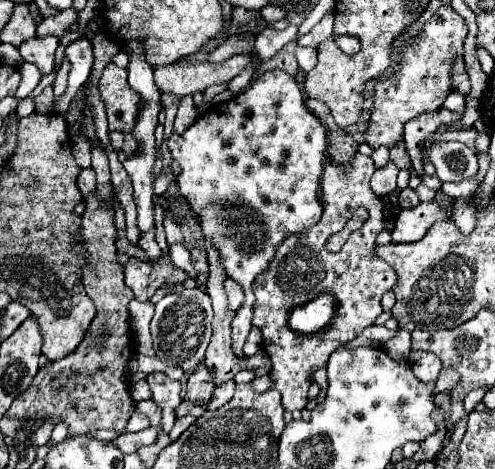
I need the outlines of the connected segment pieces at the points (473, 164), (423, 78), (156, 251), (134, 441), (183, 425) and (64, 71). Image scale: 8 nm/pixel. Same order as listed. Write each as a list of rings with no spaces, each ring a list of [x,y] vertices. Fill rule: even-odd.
[[[440,141],[434,143],[428,151],[422,151],[422,157],[428,157],[434,163],[440,181],[460,183],[464,179],[474,177],[478,171],[476,153],[464,143]]]
[[[448,3],[442,5],[422,27],[422,31],[412,37],[410,43],[404,43],[404,49],[402,49],[402,57],[400,57],[400,63],[396,67],[396,71],[386,79],[386,81],[380,81],[376,87],[374,87],[374,105],[372,105],[372,115],[370,115],[370,121],[366,125],[366,143],[372,147],[372,149],[378,149],[380,146],[385,146],[388,149],[392,149],[403,136],[404,125],[422,115],[422,113],[430,113],[430,111],[438,111],[444,103],[444,99],[448,97],[448,93],[452,91],[452,67],[454,67],[454,61],[458,57],[464,57],[464,39],[468,35],[468,27],[466,27],[466,21],[462,19],[462,15],[458,15]]]
[[[146,235],[144,237],[140,237],[140,241],[138,241],[138,245],[144,249],[144,253],[150,257],[150,259],[158,259],[160,257],[160,247],[158,247],[158,243],[154,241],[154,239],[148,239]]]
[[[150,427],[150,429],[138,431],[138,433],[118,435],[112,443],[114,443],[122,453],[132,453],[132,451],[138,451],[140,447],[144,447],[144,445],[152,445],[154,439],[156,439],[156,433],[158,433],[158,429],[156,429],[156,427]]]
[[[188,415],[188,417],[182,417],[182,419],[176,419],[176,425],[174,425],[172,431],[170,431],[170,439],[176,441],[176,439],[178,439],[178,437],[180,437],[180,435],[182,435],[194,421],[196,421],[196,419],[190,417],[190,415]]]
[[[64,57],[60,69],[57,73],[55,81],[53,82],[52,88],[54,92],[54,99],[58,99],[64,94],[67,87],[68,73],[70,70],[70,65],[66,57]]]

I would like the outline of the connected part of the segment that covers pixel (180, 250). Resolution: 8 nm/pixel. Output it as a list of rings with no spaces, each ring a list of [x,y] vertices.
[[[180,243],[170,245],[170,259],[172,259],[172,263],[174,263],[176,267],[184,269],[190,277],[198,277],[198,271],[194,269],[194,263],[192,263],[192,259],[190,259],[190,251],[188,251],[184,245],[180,245]]]

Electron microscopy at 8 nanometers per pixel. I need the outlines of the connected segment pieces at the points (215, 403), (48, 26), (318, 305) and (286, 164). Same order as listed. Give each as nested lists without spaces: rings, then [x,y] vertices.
[[[230,379],[230,381],[226,381],[222,387],[218,387],[218,391],[214,391],[212,401],[208,403],[208,409],[210,409],[210,411],[214,411],[214,409],[222,407],[224,403],[228,403],[228,401],[232,399],[232,395],[234,395],[234,387],[236,387],[236,383],[234,383],[232,379]]]
[[[66,9],[62,13],[58,13],[56,17],[46,17],[42,19],[42,23],[38,25],[38,37],[44,37],[44,35],[56,35],[56,37],[64,37],[70,27],[76,23],[78,15],[74,9]]]
[[[324,293],[318,299],[302,305],[302,307],[296,307],[290,313],[288,323],[294,331],[308,335],[308,333],[316,333],[316,331],[324,329],[330,323],[332,315],[334,315],[334,299]]]
[[[274,69],[256,79],[246,93],[236,95],[226,103],[212,105],[194,121],[190,129],[186,129],[182,135],[172,135],[168,145],[172,159],[182,169],[178,175],[180,195],[196,213],[202,239],[210,239],[214,243],[214,247],[220,251],[228,277],[244,287],[246,301],[232,321],[232,351],[236,357],[240,357],[252,329],[252,283],[256,275],[268,269],[278,243],[282,243],[288,235],[300,233],[320,221],[322,203],[318,199],[318,187],[324,169],[326,127],[314,113],[308,111],[296,79],[282,69]]]

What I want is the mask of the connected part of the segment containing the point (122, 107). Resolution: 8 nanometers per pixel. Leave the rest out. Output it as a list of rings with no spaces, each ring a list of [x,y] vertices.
[[[108,63],[100,77],[100,95],[108,113],[108,131],[124,133],[124,155],[138,149],[134,139],[134,119],[138,119],[138,95],[130,91],[126,81],[126,69]]]

